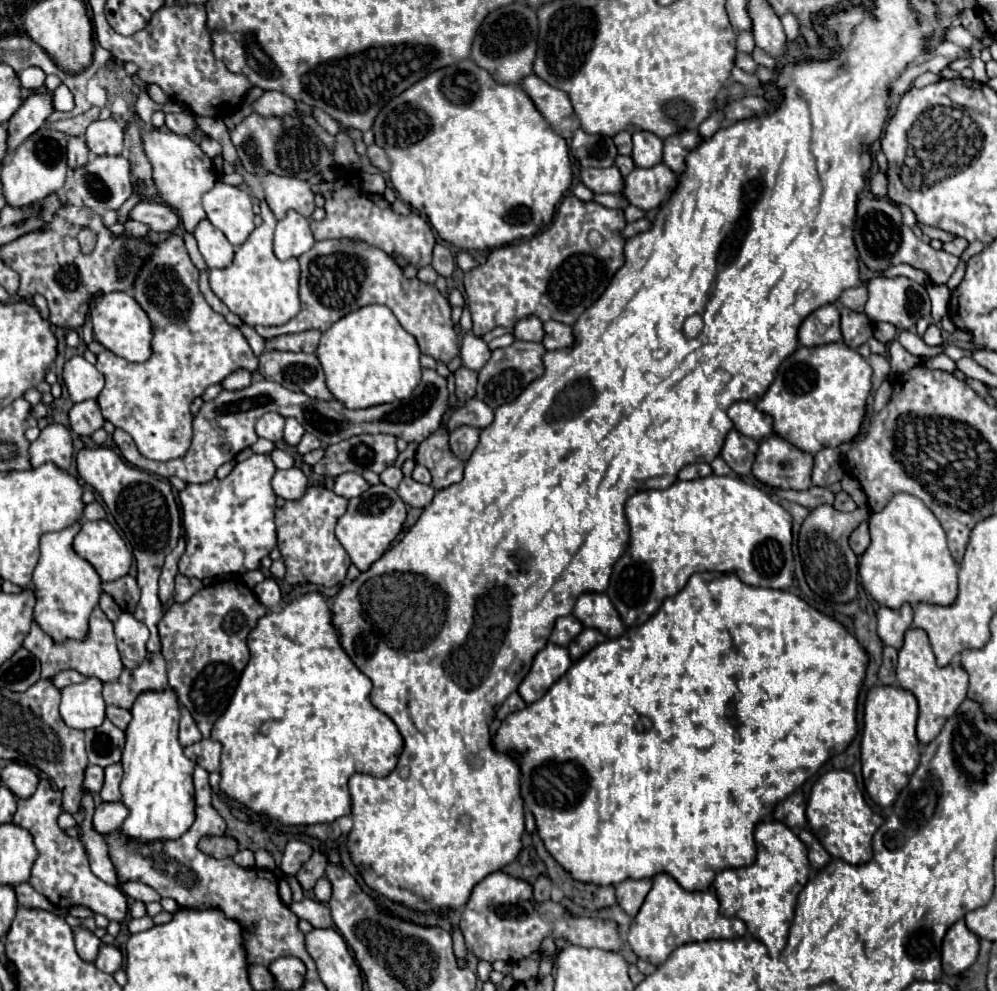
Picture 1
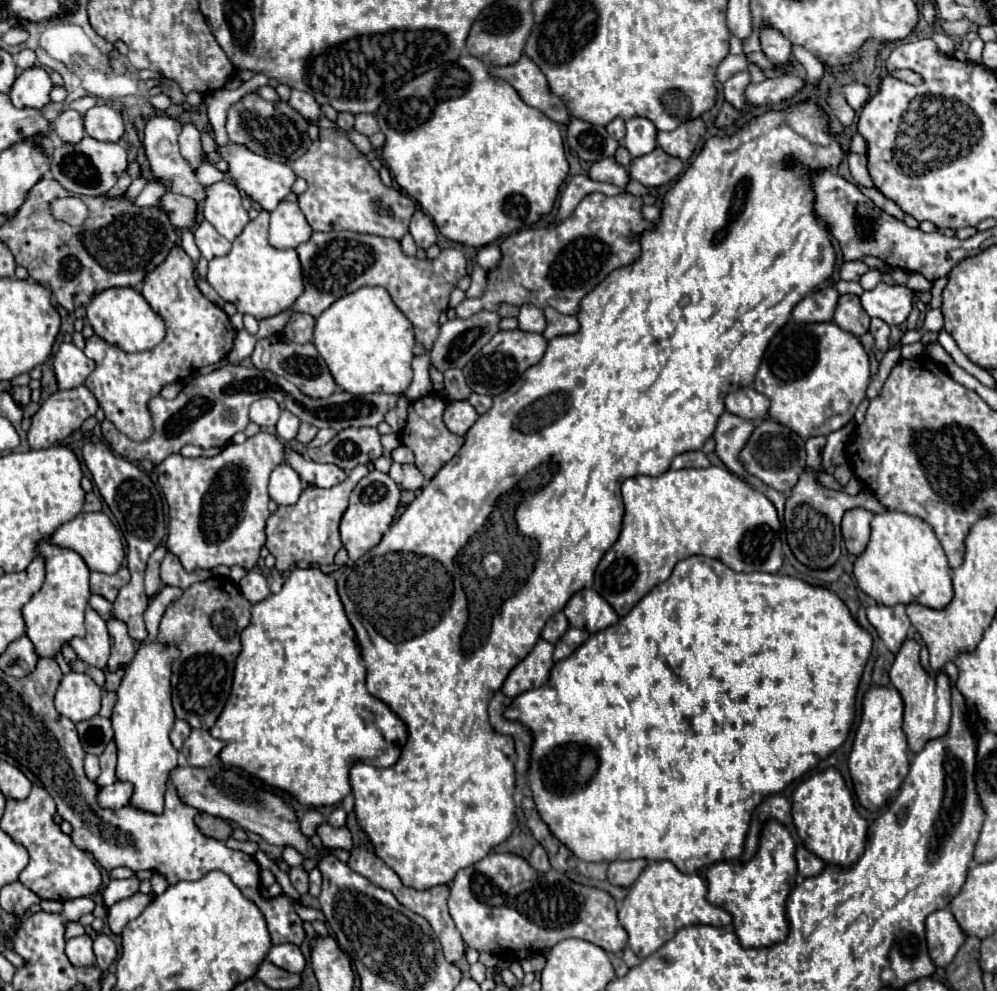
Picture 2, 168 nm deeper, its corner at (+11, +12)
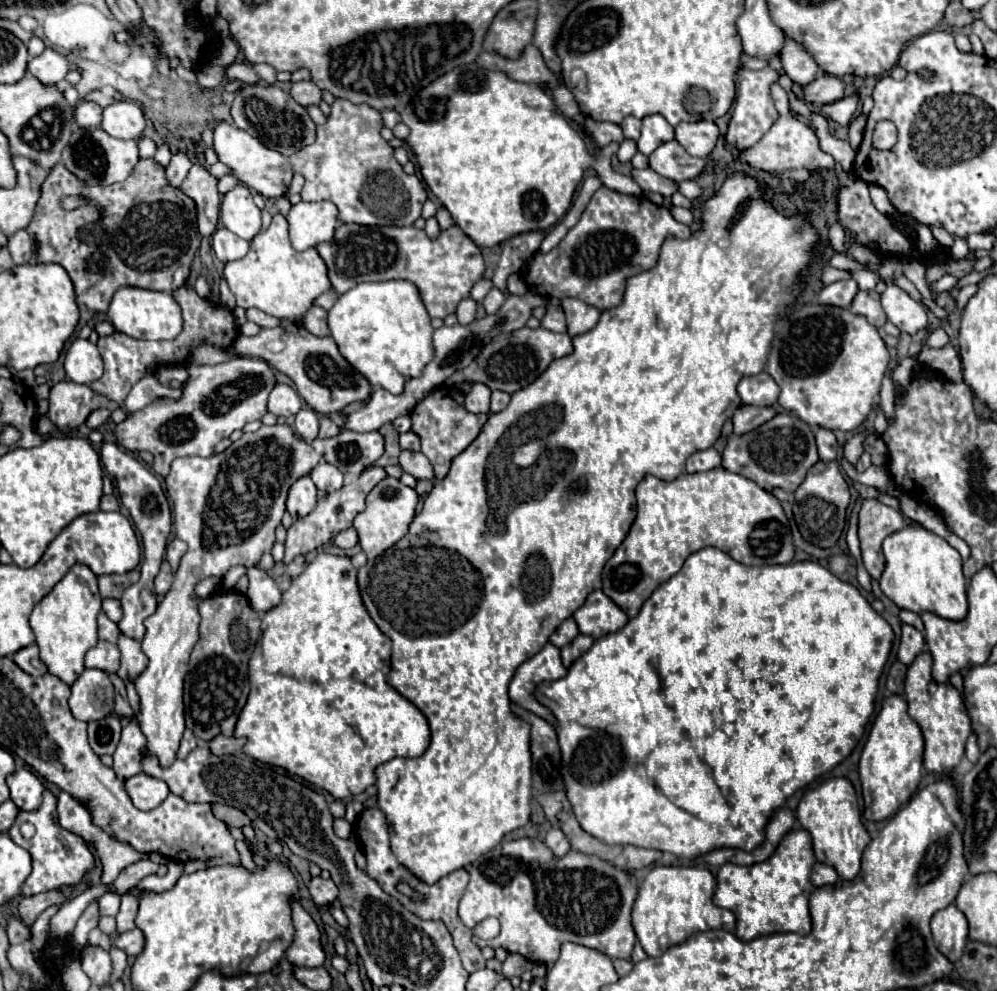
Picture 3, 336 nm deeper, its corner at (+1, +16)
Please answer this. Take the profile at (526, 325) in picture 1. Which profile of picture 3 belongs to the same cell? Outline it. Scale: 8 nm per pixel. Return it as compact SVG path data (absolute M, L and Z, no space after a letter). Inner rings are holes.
M547 304L547 312L541 320L541 326L551 330L551 332L565 332L567 326L565 326L565 314L561 310L561 306L553 306L553 304Z

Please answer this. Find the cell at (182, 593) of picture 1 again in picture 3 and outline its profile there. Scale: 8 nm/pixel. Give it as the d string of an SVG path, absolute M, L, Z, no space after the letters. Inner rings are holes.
M173 538L171 542L169 542L169 546L167 546L167 562L171 564L171 568L173 568L173 572L177 572L177 566L179 566L179 560L181 560L181 556L187 552L187 544L183 542L183 540L179 540L179 538Z

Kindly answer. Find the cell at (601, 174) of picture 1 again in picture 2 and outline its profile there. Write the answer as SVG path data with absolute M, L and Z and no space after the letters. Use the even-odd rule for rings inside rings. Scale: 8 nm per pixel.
M603 158L603 160L599 160L591 166L589 178L625 188L627 182L629 182L629 170L623 168L621 164L617 164L615 158Z

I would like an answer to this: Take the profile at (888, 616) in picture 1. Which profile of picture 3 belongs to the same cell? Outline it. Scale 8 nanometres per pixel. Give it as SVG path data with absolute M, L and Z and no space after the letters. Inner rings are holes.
M901 624L901 642L899 642L899 652L897 652L899 660L909 666L913 658L925 650L923 646L925 646L923 634L909 624Z

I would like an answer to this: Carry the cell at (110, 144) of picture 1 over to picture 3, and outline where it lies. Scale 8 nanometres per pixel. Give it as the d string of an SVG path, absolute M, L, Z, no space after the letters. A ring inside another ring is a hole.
M119 100L103 108L101 128L113 138L139 138L145 128L145 118L141 108L135 102Z

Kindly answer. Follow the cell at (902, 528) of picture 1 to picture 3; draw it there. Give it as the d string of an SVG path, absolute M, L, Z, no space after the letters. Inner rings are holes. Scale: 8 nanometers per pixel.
M905 524L901 530L883 540L885 570L879 578L883 594L899 608L913 612L933 612L941 618L961 620L967 614L965 578L961 572L961 554L941 536L929 532L921 524Z

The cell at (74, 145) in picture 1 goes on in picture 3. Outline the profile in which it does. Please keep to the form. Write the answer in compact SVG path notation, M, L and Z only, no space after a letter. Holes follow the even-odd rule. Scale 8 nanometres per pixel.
M79 102L73 110L75 122L79 128L95 128L101 124L101 108L95 102Z

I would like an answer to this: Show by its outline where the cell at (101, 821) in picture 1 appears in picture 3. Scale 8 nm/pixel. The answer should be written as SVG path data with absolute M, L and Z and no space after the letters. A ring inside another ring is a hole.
M143 772L125 780L125 790L127 790L131 802L139 810L151 810L151 808L159 806L169 794L169 788L163 780L157 780L153 776L145 776Z

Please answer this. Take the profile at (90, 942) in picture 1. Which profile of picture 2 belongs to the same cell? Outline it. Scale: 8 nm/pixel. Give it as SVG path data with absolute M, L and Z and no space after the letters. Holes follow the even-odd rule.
M77 936L67 940L65 954L75 968L87 968L95 964L95 954L91 946L93 946L93 940L89 936Z

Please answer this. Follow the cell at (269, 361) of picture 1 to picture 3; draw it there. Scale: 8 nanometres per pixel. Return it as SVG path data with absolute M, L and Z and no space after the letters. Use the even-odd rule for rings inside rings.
M283 322L277 328L261 330L257 336L241 336L235 342L239 356L263 358L271 368L289 376L305 402L321 412L335 414L355 400L367 400L371 396L371 384L339 354L333 338L317 338L309 334L301 324Z

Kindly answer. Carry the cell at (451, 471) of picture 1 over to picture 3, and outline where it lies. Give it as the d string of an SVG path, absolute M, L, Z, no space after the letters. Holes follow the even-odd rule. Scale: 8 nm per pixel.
M441 386L433 390L421 404L417 404L411 412L411 422L413 422L413 432L421 438L421 452L429 458L435 470L435 478L443 480L445 474L449 472L451 460L461 454L479 434L487 420L487 414L471 414L463 406L463 394L457 392L455 386Z

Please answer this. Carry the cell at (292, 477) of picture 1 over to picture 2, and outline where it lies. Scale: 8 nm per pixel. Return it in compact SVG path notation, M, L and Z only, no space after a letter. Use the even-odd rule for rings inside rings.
M281 464L279 468L275 468L269 480L269 496L277 506L297 504L301 492L301 478L289 464Z

